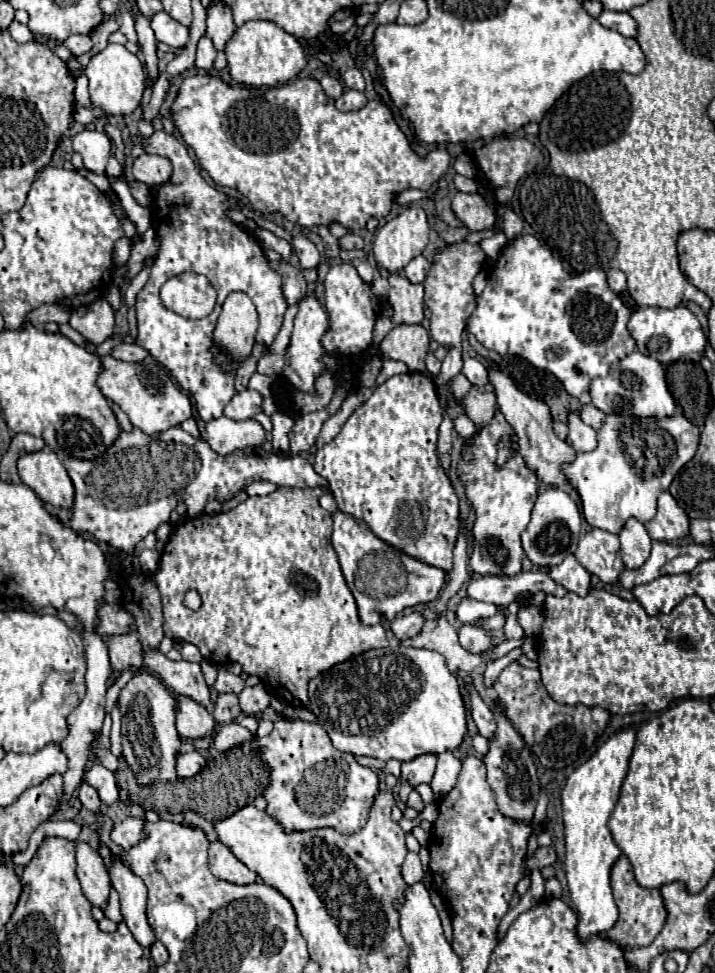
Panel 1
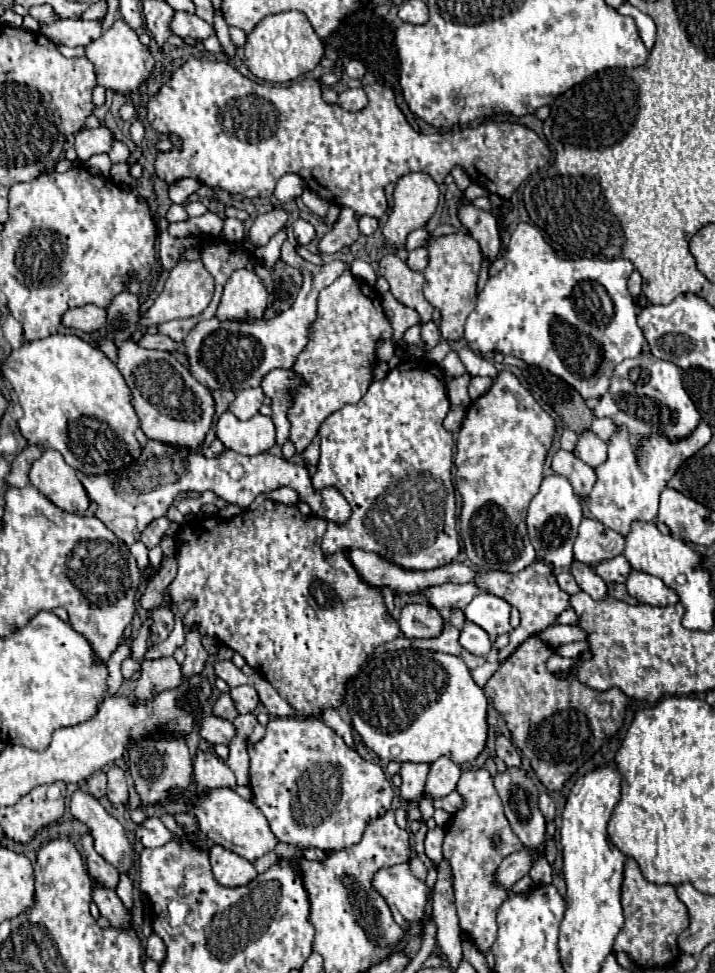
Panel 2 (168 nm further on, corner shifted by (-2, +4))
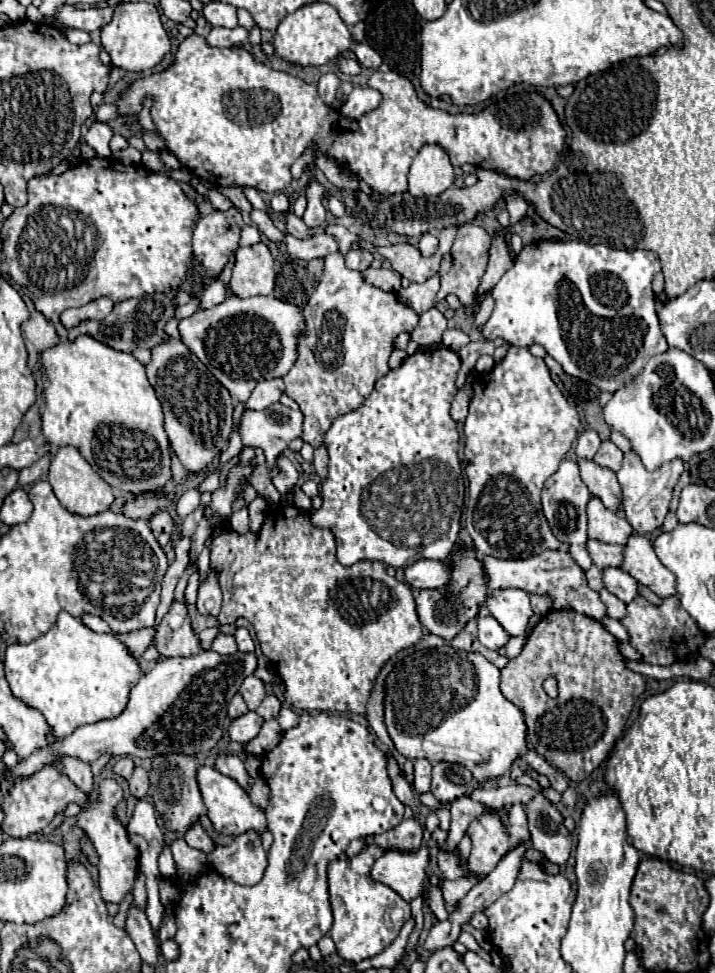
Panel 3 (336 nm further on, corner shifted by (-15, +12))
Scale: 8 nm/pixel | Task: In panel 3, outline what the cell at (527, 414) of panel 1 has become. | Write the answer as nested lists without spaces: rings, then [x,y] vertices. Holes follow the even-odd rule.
[[[577,460],[581,468],[581,478],[587,484],[589,492],[601,498],[601,502],[611,510],[621,510],[621,486],[613,470],[603,470],[593,460]]]

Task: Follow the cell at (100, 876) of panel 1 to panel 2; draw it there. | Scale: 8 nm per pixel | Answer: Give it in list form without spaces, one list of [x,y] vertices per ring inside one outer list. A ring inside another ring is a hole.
[[[94,882],[94,886],[92,886],[92,900],[94,900],[94,904],[98,906],[100,914],[106,916],[114,928],[128,926],[130,914],[126,912],[124,904],[120,902],[120,898],[116,896],[114,890],[104,888],[102,884]]]

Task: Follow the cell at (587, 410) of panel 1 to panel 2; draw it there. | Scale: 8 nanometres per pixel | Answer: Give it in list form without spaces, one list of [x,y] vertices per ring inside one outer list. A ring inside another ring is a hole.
[[[594,418],[592,420],[592,426],[590,426],[590,430],[592,432],[596,432],[602,440],[608,440],[610,438],[610,434],[614,432],[614,422],[610,420],[610,418]]]

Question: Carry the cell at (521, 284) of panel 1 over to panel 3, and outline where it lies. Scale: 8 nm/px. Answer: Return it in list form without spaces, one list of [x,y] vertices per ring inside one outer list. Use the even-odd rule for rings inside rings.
[[[579,240],[533,242],[519,252],[513,268],[505,272],[491,290],[495,310],[479,332],[487,340],[503,338],[513,346],[541,344],[567,374],[591,382],[599,390],[615,392],[643,372],[647,358],[663,354],[669,348],[663,332],[659,330],[655,294],[651,290],[651,280],[659,270],[659,256],[649,250],[613,250]]]

